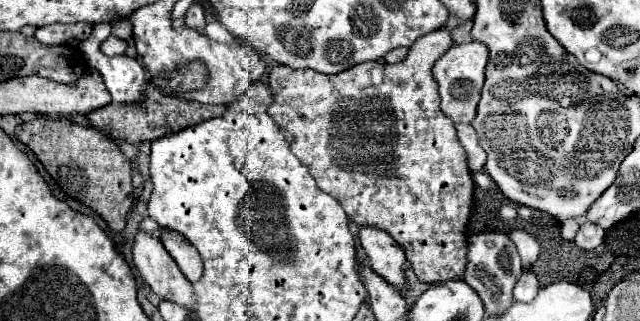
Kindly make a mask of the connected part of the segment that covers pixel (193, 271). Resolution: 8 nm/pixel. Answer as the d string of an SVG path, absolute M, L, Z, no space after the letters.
M163 229L161 231L161 243L169 251L169 255L179 265L181 273L187 277L189 283L197 283L203 275L203 261L197 253L197 249L177 231Z

